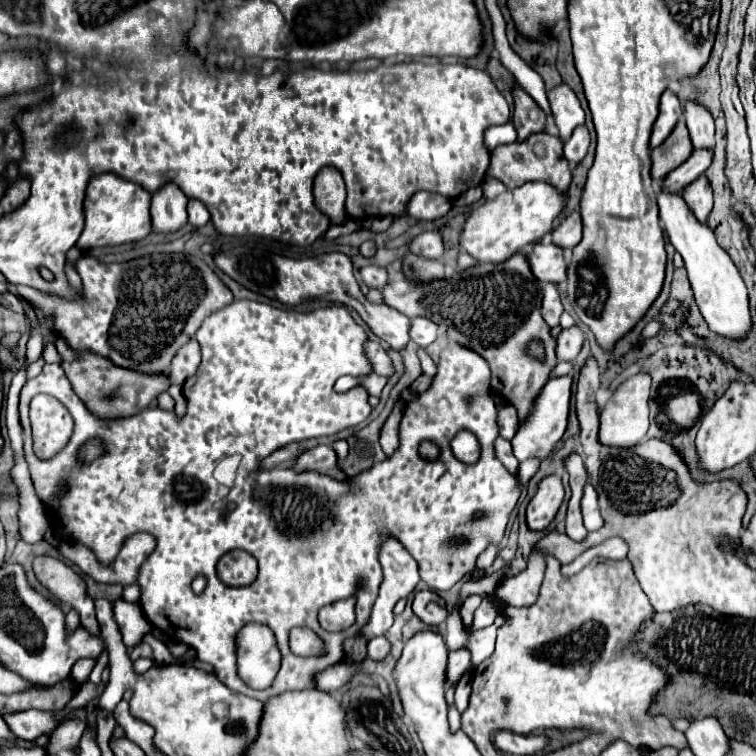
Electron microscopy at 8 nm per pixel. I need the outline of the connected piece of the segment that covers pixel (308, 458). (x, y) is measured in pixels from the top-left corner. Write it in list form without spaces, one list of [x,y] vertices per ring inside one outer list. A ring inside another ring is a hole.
[[[315,446],[303,452],[295,466],[295,470],[317,470],[321,474],[331,474],[337,480],[347,480],[343,472],[337,472],[337,454],[331,446]]]

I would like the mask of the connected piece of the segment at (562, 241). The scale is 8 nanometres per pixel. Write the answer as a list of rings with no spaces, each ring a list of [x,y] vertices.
[[[571,212],[561,224],[559,228],[553,230],[551,240],[555,246],[563,248],[563,250],[571,250],[573,246],[577,246],[581,242],[581,216],[579,212]]]

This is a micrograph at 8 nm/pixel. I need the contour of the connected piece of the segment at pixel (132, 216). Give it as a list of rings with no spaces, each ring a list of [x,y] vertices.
[[[113,172],[93,174],[85,190],[85,228],[79,238],[79,248],[97,248],[97,246],[117,246],[125,242],[135,242],[145,238],[151,232],[149,216],[151,194],[139,184],[127,182]]]

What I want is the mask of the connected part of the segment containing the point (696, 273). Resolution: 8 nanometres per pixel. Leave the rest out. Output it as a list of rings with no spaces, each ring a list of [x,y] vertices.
[[[659,192],[657,204],[663,228],[675,250],[683,256],[685,270],[689,274],[689,282],[695,294],[695,302],[709,330],[729,340],[747,338],[753,326],[747,288],[741,280],[737,266],[733,264],[733,260],[729,260],[729,254],[717,244],[717,240],[713,240],[713,232],[705,224],[697,224],[697,220],[693,220],[689,208],[681,204],[681,192],[677,196],[669,196],[669,192]]]

